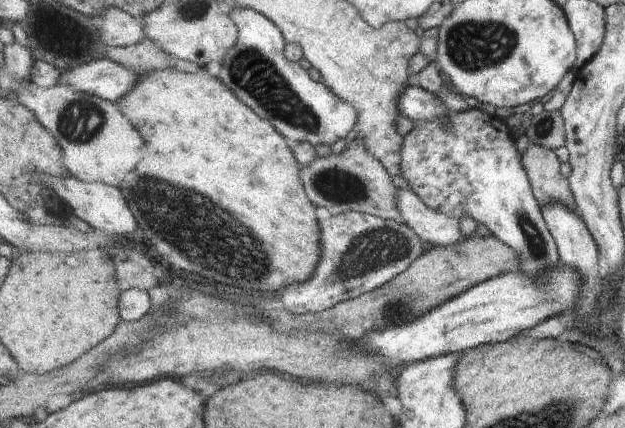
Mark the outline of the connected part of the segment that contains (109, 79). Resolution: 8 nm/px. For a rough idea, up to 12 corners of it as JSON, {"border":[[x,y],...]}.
{"border":[[100,58],[61,71],[57,85],[116,102],[139,74]]}

